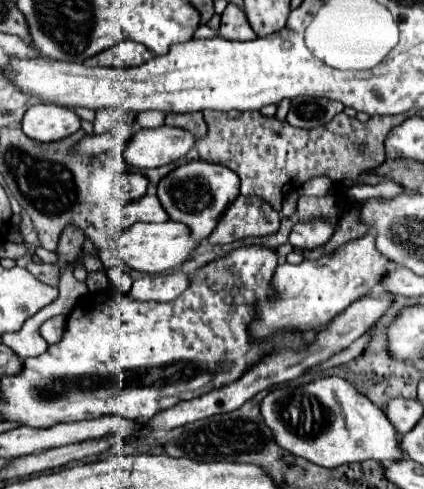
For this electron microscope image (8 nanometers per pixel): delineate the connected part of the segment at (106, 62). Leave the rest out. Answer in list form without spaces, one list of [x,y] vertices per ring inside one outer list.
[[[122,41],[114,47],[104,49],[102,53],[86,59],[86,65],[104,65],[104,67],[118,67],[126,69],[128,65],[142,65],[142,61],[148,61],[154,53],[136,41]]]

